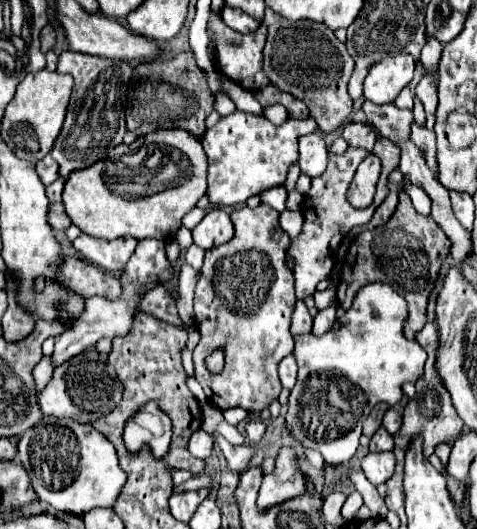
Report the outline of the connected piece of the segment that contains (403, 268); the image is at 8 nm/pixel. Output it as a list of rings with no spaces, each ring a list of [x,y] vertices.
[[[401,192],[399,206],[391,220],[375,230],[361,232],[347,250],[345,264],[341,268],[337,284],[337,302],[341,308],[349,308],[355,294],[369,282],[385,282],[395,292],[409,302],[409,318],[405,322],[405,336],[415,338],[415,334],[427,322],[427,302],[429,292],[439,276],[439,268],[451,252],[451,240],[445,236],[439,224],[431,216],[423,216],[413,208],[413,202],[407,194]]]

